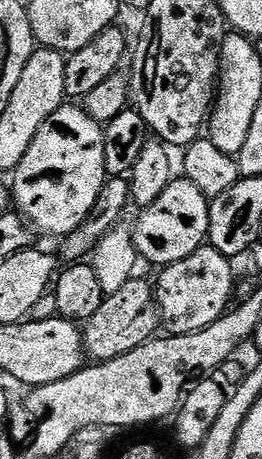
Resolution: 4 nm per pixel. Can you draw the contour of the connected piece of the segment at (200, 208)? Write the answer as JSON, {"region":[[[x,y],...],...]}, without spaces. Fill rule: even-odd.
{"region":[[[173,178],[166,193],[158,197],[150,206],[143,208],[137,214],[132,229],[137,256],[148,263],[157,263],[157,268],[163,269],[170,264],[182,261],[196,249],[203,246],[208,238],[210,200],[188,179]]]}

